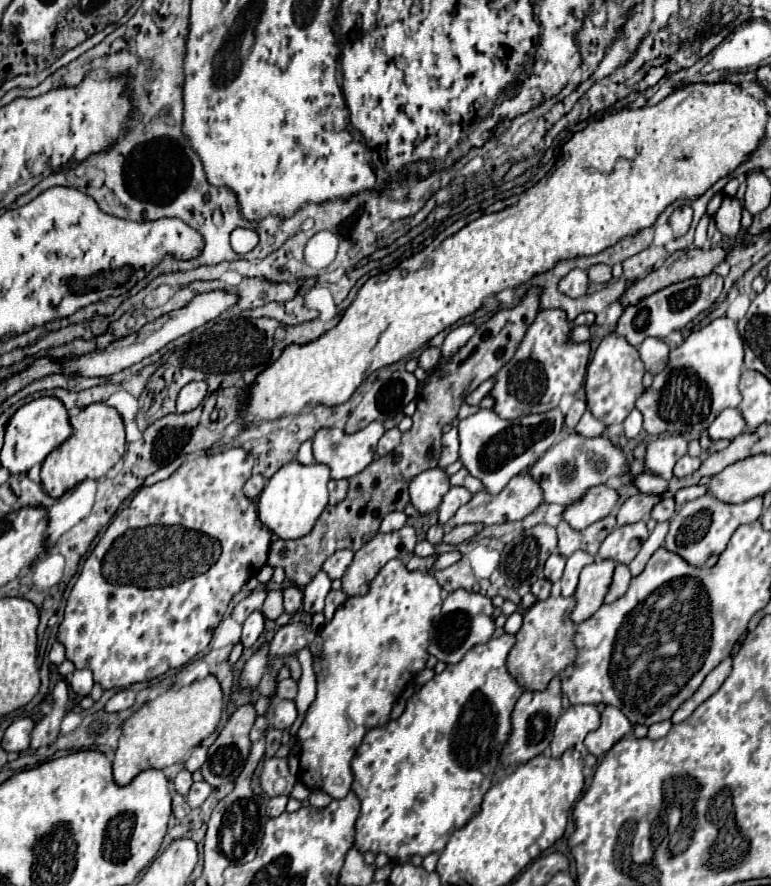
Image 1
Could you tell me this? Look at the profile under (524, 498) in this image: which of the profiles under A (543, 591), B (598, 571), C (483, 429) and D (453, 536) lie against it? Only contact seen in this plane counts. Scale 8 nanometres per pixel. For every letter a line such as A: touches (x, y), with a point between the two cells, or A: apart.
A: apart
B: apart
C: touches (505, 485)
D: touches (470, 523)

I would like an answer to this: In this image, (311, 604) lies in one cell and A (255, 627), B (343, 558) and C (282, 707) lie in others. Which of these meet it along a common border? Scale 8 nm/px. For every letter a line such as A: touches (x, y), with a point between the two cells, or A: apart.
A: apart
B: touches (327, 574)
C: apart

